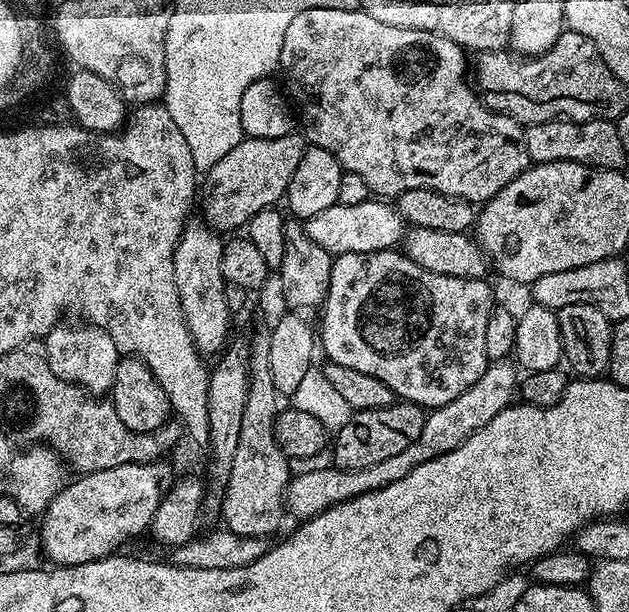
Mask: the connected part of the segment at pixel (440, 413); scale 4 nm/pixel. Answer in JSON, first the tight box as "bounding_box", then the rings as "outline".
{"bounding_box":[284,359,518,521],"outline":[[[511,359],[493,360],[488,368],[454,402],[446,402],[446,406],[431,409],[424,417],[422,434],[406,446],[406,450],[393,454],[391,458],[385,458],[374,466],[366,466],[358,470],[342,470],[335,466],[329,466],[322,470],[307,472],[301,476],[293,475],[288,482],[288,489],[284,491],[284,507],[289,517],[297,516],[297,521],[309,520],[312,516],[322,514],[330,506],[338,502],[346,502],[350,498],[358,498],[367,492],[378,490],[382,486],[390,486],[390,482],[398,482],[398,478],[406,478],[414,466],[422,466],[422,462],[430,462],[430,458],[438,458],[466,442],[470,434],[474,434],[490,418],[494,418],[504,408],[513,403],[512,395],[518,392],[518,368]]]}

